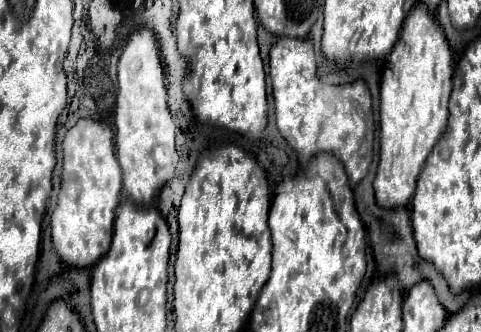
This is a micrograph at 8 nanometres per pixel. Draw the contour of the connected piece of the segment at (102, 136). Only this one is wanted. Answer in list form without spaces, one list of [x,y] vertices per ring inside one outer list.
[[[80,119],[64,143],[62,189],[52,213],[52,243],[62,261],[74,267],[94,265],[110,247],[114,211],[122,201],[122,171],[114,153],[112,129],[94,119]]]

